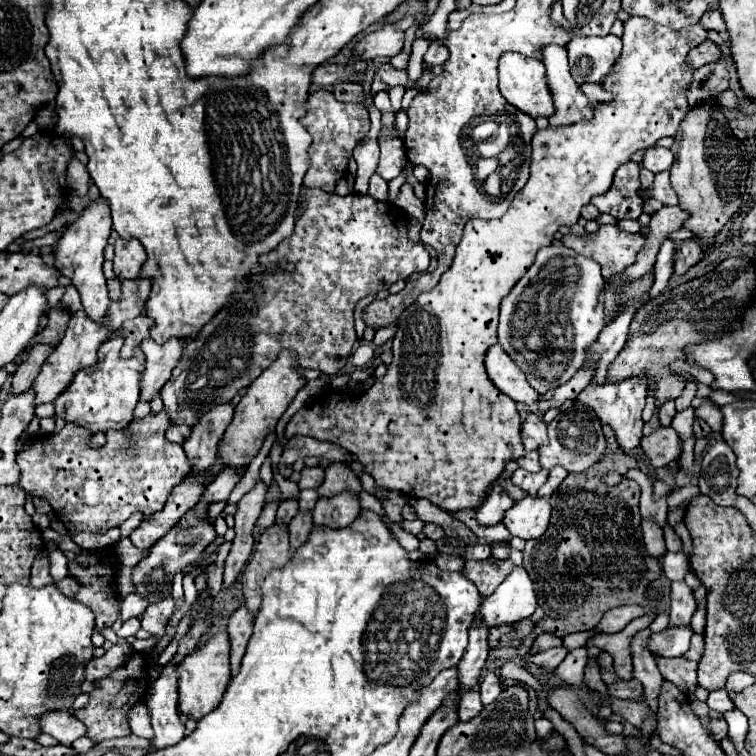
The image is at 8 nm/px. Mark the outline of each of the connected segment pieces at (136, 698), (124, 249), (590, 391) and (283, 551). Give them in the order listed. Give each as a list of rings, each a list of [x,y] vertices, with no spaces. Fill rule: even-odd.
[[[136,654],[130,662],[126,662],[124,666],[112,670],[110,674],[106,674],[102,680],[96,682],[100,688],[96,688],[90,694],[90,702],[86,708],[76,710],[74,716],[78,720],[82,720],[88,726],[88,734],[94,742],[102,742],[106,738],[118,738],[118,736],[128,736],[130,728],[128,728],[128,718],[126,712],[144,698],[146,688],[150,686],[148,680],[148,672],[146,672],[146,658],[144,654]]]
[[[118,238],[114,254],[114,274],[118,280],[134,280],[146,262],[146,250],[136,240]]]
[[[628,378],[618,384],[602,384],[602,386],[590,384],[576,396],[576,400],[590,406],[594,414],[600,418],[600,422],[614,430],[622,452],[628,452],[640,446],[642,426],[644,426],[642,410],[646,406],[646,378]]]
[[[274,524],[268,530],[264,530],[240,580],[244,586],[246,606],[252,616],[256,616],[260,610],[260,602],[262,602],[260,584],[264,582],[266,574],[272,568],[284,566],[288,558],[290,558],[290,544],[288,544],[286,528],[282,524]]]

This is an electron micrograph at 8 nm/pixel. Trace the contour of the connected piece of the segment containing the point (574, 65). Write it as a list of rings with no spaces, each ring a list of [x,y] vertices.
[[[590,36],[572,38],[568,44],[570,72],[578,84],[596,82],[602,84],[610,74],[616,58],[620,56],[622,40],[618,36]]]

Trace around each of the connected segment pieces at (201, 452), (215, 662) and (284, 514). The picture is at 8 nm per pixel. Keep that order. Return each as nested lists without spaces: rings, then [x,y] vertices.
[[[220,404],[204,414],[198,426],[192,428],[192,434],[182,444],[192,464],[190,474],[208,474],[208,470],[212,470],[212,462],[218,456],[218,442],[222,440],[222,434],[230,424],[232,414],[232,404]]]
[[[218,632],[214,638],[208,640],[206,646],[202,646],[198,652],[190,654],[180,666],[180,682],[178,682],[178,710],[180,714],[200,720],[204,714],[212,712],[218,704],[220,698],[224,696],[224,690],[230,682],[230,642],[226,632]]]
[[[284,500],[284,502],[280,502],[280,506],[278,506],[276,520],[282,520],[282,524],[288,526],[290,518],[294,518],[296,514],[298,514],[298,502],[296,502],[296,500]]]

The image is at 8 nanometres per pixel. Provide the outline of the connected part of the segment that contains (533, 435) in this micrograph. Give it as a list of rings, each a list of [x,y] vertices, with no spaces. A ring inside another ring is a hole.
[[[530,414],[528,420],[522,426],[522,444],[526,450],[538,450],[540,446],[548,444],[546,436],[546,424],[542,422],[540,416]]]

